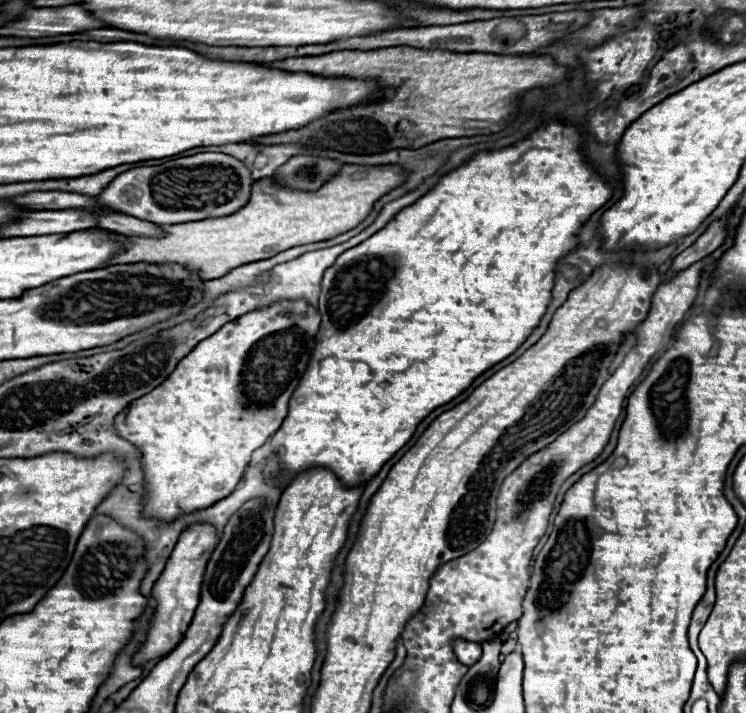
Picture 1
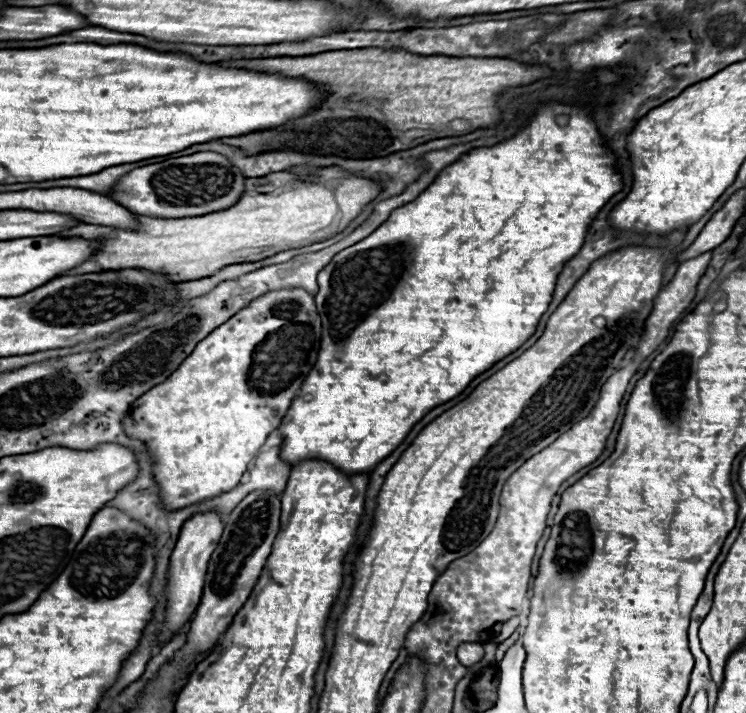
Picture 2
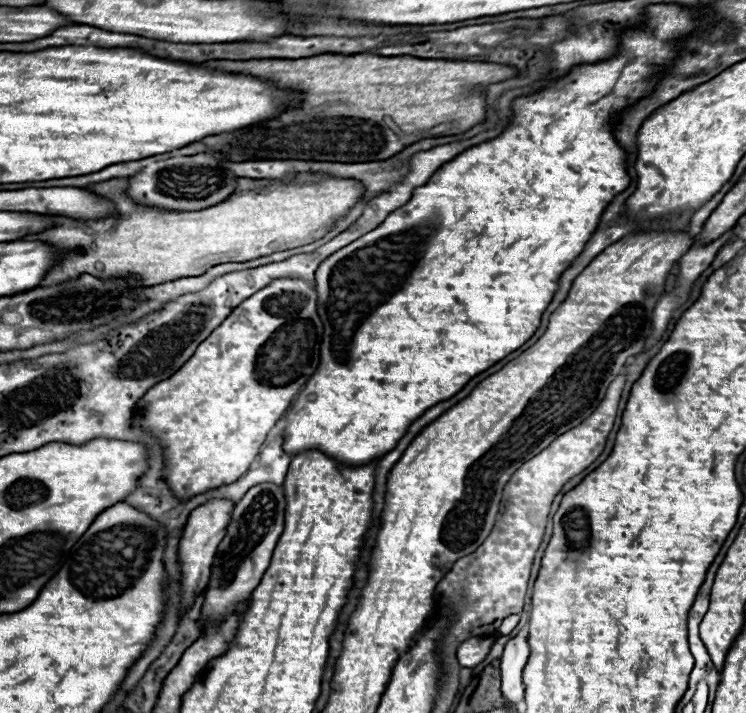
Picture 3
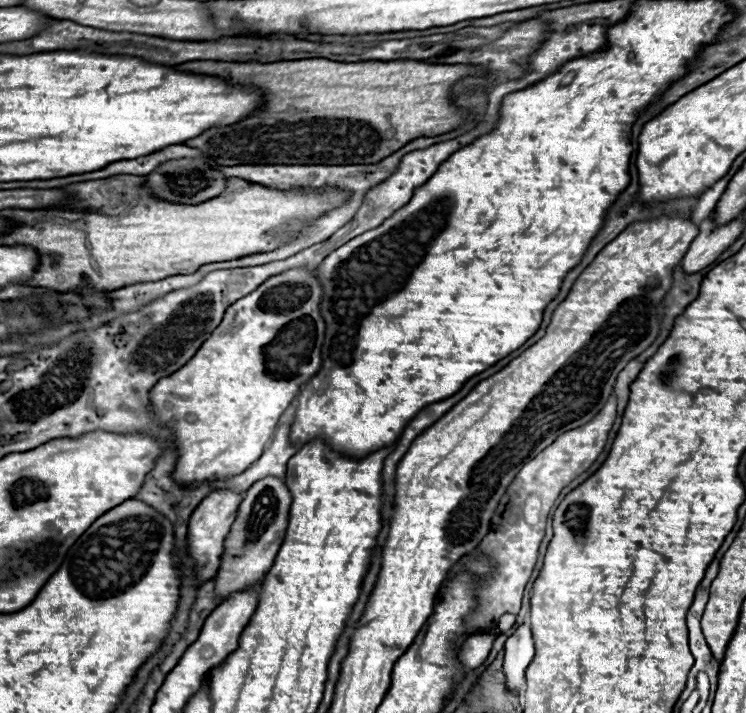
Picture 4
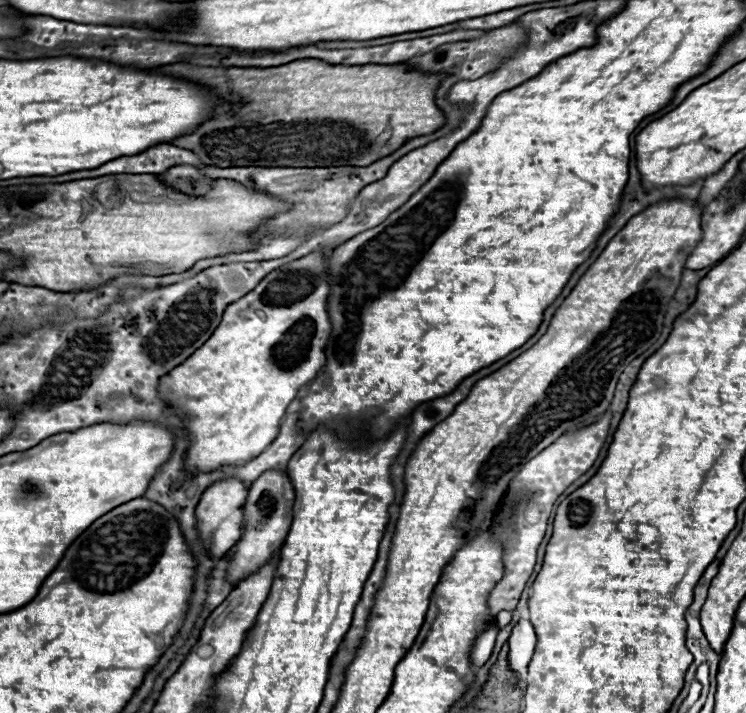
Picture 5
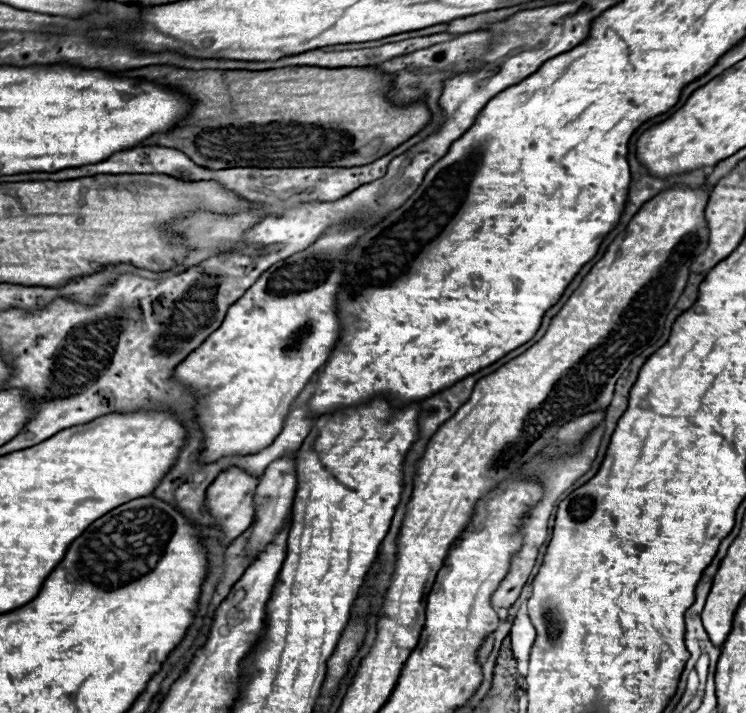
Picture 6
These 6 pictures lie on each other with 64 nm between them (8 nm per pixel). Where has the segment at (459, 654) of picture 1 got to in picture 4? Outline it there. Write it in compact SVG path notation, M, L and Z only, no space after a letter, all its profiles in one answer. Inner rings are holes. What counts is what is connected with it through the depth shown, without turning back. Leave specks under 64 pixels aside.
M482 632L482 634L472 634L462 650L460 650L460 660L466 668L478 668L484 664L484 660L488 658L488 655L492 649L493 643L496 639L496 635L488 632Z

